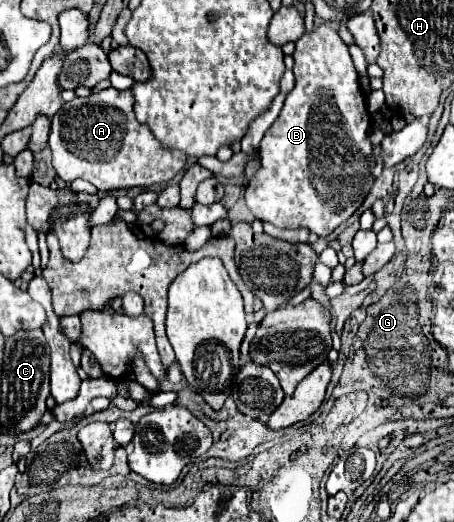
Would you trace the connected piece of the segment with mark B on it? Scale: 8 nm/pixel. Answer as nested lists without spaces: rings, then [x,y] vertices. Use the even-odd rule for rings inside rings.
[[[326,24],[316,26],[296,42],[294,76],[294,90],[286,96],[280,116],[260,142],[258,156],[262,168],[246,188],[246,206],[256,218],[278,228],[304,226],[318,236],[328,236],[356,212],[372,188],[374,156],[368,140],[370,112],[366,106],[366,96],[360,90],[358,72],[350,58],[348,46],[340,40],[338,32]]]

